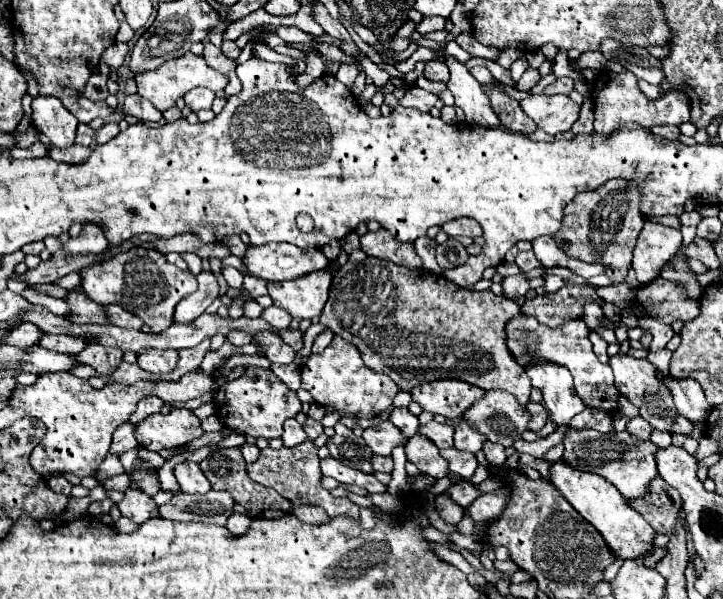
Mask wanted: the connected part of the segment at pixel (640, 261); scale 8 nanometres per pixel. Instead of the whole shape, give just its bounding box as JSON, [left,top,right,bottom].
[633,220,681,284]

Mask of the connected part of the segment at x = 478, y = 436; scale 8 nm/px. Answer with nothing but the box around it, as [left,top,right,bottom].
[455,418,487,454]

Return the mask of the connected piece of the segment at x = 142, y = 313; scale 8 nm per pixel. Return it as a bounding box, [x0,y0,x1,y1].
[81,248,197,332]

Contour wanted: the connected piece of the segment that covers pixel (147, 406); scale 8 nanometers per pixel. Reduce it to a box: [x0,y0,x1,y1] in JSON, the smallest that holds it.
[129,396,163,424]

